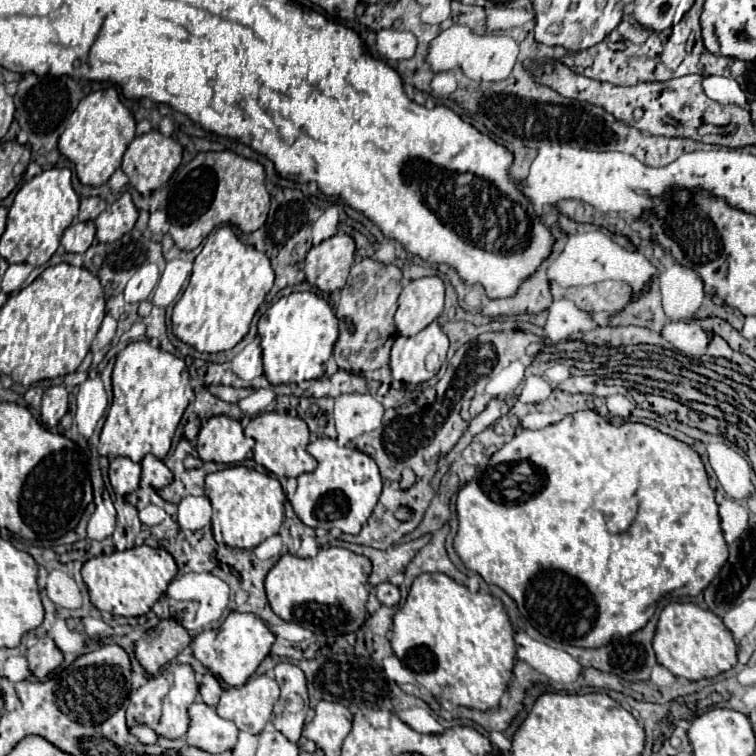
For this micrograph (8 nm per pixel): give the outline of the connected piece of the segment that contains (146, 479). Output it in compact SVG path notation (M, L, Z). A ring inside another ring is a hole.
M146 456L140 462L140 466L142 466L142 486L152 486L158 490L158 488L168 486L174 480L172 472L156 456Z

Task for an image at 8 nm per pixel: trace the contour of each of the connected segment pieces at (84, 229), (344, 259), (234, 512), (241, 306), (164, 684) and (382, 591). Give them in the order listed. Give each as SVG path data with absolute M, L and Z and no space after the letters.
M74 222L62 236L66 252L86 252L96 238L94 222Z
M336 234L318 246L312 246L304 262L306 282L312 286L316 284L322 292L342 288L354 262L354 250L354 238L348 234Z
M232 466L206 476L206 496L212 502L211 528L218 545L220 564L235 566L238 550L253 551L266 538L278 534L284 522L286 494L280 482L270 474L260 474L246 466Z
M220 226L204 242L202 252L194 260L194 270L188 288L184 290L182 298L176 302L172 312L172 330L184 342L194 346L198 352L222 352L234 348L250 328L254 314L258 312L260 304L264 302L266 294L274 284L274 270L270 260L264 252L256 250L250 244L244 244L230 226Z
M172 662L158 676L148 678L148 682L142 688L132 692L126 710L126 722L128 726L134 722L142 722L150 726L158 736L182 738L190 726L188 706L196 700L196 696L198 696L198 684L194 678L194 670L188 664Z
M382 582L376 586L376 598L384 606L394 606L400 600L400 590L398 590L398 586L394 586L390 582Z

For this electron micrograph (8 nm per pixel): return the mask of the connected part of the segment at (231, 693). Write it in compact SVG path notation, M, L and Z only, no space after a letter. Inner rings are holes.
M266 674L250 678L242 686L224 688L216 712L236 722L240 730L260 734L270 722L272 708L280 696L278 682Z

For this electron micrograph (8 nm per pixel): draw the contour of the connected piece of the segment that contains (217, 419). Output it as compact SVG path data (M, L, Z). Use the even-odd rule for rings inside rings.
M212 416L198 434L198 454L204 462L234 464L246 458L254 440L244 436L242 424L230 416Z

